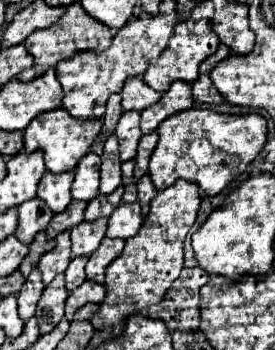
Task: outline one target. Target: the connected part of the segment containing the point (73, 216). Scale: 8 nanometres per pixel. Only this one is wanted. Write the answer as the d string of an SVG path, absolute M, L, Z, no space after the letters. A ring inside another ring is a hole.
M73 200L73 202L67 206L67 210L57 212L57 214L51 218L51 222L49 222L47 230L45 230L47 238L55 238L55 236L57 236L57 234L61 234L63 230L69 230L71 226L75 226L75 224L83 222L85 206L87 206L87 202Z

